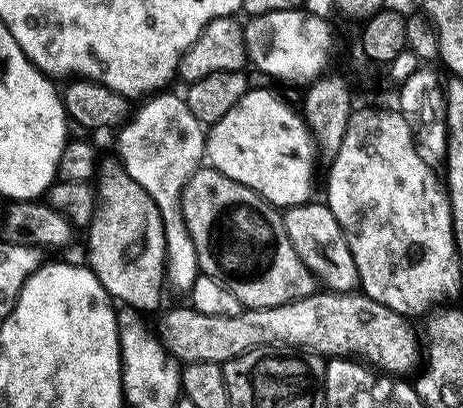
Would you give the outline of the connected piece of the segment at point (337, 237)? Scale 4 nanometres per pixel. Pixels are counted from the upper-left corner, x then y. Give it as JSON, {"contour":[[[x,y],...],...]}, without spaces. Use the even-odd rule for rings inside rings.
{"contour":[[[307,202],[296,204],[285,209],[282,221],[288,230],[288,238],[296,250],[296,254],[306,263],[306,267],[322,280],[327,289],[339,294],[350,294],[359,287],[356,262],[352,258],[352,250],[348,250],[346,233],[336,222],[332,210],[325,203]]]}

